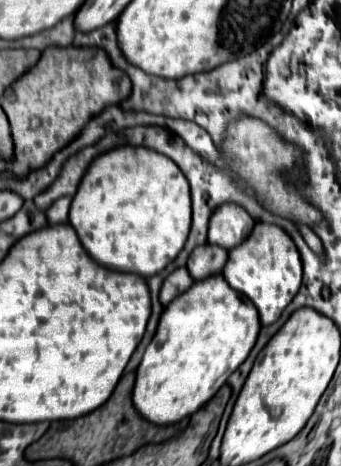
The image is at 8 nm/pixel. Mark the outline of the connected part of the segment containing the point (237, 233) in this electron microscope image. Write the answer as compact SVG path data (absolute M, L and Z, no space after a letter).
M226 203L216 207L208 227L208 243L232 249L240 245L252 231L254 219L236 203Z

